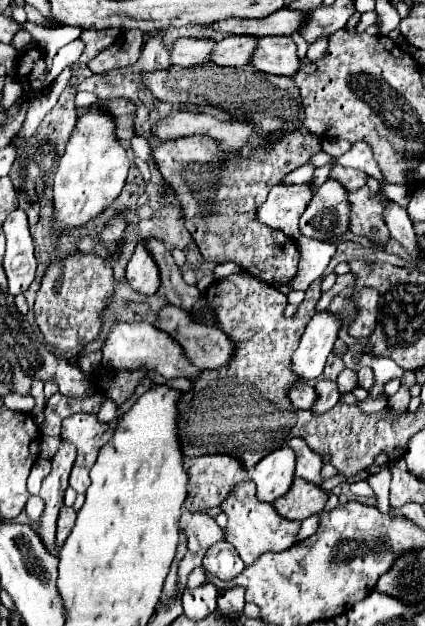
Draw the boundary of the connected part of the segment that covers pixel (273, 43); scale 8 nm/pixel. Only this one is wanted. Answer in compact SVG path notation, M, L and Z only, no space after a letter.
M269 35L259 39L251 63L263 73L291 77L299 71L301 59L297 57L297 45L291 37Z

